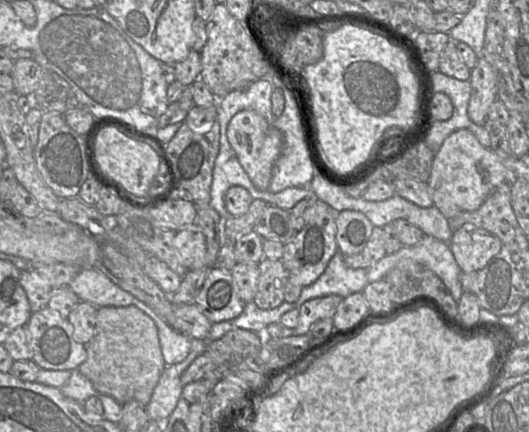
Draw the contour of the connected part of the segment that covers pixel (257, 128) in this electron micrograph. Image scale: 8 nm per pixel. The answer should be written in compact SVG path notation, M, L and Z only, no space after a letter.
M242 110L230 120L227 138L252 183L262 191L269 187L273 167L283 148L283 135L254 110Z

